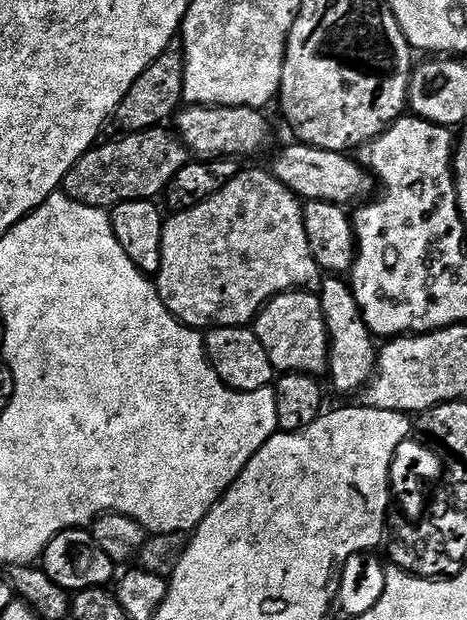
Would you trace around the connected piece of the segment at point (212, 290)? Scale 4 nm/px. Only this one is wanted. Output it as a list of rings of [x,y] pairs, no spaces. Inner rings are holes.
[[[269,170],[238,171],[237,177],[227,182],[219,194],[207,198],[203,206],[195,206],[186,212],[173,212],[163,226],[161,265],[155,274],[157,293],[163,306],[167,306],[176,320],[198,330],[214,326],[243,328],[252,325],[271,298],[284,292],[309,290],[320,285],[323,273],[307,242],[304,213],[298,196],[283,186],[283,182],[279,182]]]

